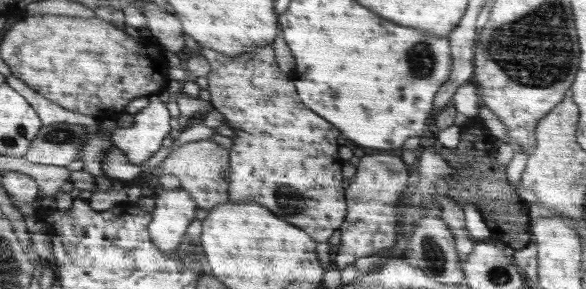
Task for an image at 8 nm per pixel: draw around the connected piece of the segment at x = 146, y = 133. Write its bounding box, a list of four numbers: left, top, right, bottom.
[101,94,173,166]

